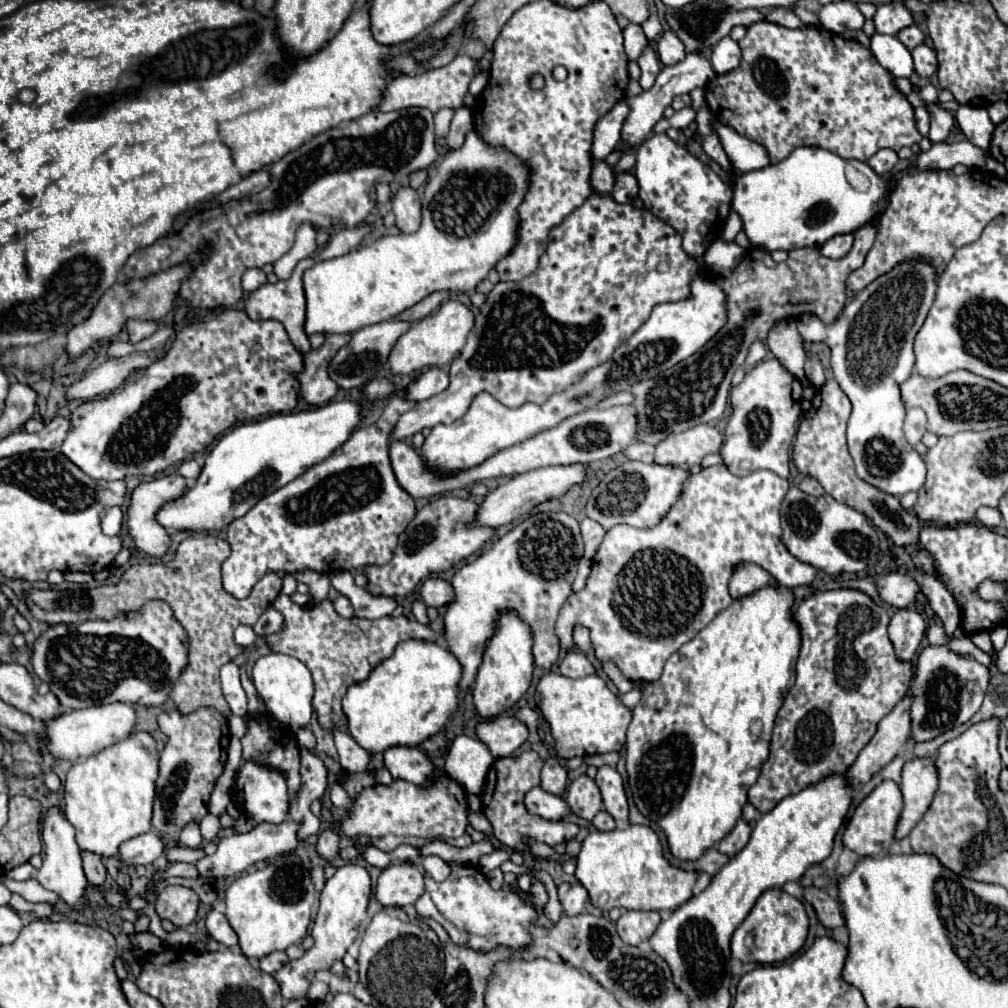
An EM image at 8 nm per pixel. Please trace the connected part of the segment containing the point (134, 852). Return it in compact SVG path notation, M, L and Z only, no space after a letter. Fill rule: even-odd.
M153 829L139 837L125 841L119 847L119 857L127 865L149 865L165 851L165 847L167 843L163 841L163 835Z

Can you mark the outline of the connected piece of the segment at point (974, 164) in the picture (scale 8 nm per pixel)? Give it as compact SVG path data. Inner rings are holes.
M971 141L959 143L937 143L931 145L929 151L917 155L915 167L917 169L953 169L955 165L965 165L969 169L985 169L987 151L973 145Z

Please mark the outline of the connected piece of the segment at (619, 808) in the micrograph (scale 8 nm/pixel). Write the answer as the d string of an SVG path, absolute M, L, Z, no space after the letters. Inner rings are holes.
M603 765L597 769L595 781L601 789L605 811L617 823L627 825L629 823L629 803L627 803L627 795L625 795L625 787L623 787L623 779L621 779L619 771L615 767Z

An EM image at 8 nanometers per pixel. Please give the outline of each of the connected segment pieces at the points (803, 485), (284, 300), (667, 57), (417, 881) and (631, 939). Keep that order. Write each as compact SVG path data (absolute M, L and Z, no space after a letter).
M805 477L805 479L799 483L799 489L801 489L803 493L807 493L807 495L815 495L815 497L819 497L819 495L825 493L823 487L819 485L819 481L813 479L813 477Z
M331 239L327 251L323 251L323 253L317 255L315 259L303 259L303 261L299 261L297 267L295 267L295 271L293 271L293 275L291 275L287 281L277 281L275 285L265 283L265 285L261 285L257 291L253 291L253 293L249 295L251 299L247 297L247 301L245 301L245 311L247 311L247 315L249 315L251 319L275 319L275 321L283 323L283 327L285 327L285 331L287 331L291 343L295 345L295 349L299 349L301 353L307 353L307 351L311 349L311 345L309 345L309 339L307 339L305 329L303 329L303 325L305 325L305 297L303 297L301 275L303 275L303 271L305 271L307 267L311 267L311 265L317 263L319 259L329 259L329 257L333 257L333 255L343 255L343 253L347 253L347 247L339 247L339 249L337 249L337 247L339 247L339 245Z
M663 31L659 37L661 39L657 41L657 55L663 65L675 65L685 59L685 55L687 55L685 47L673 31Z
M409 863L389 865L377 879L375 899L383 907L405 907L415 903L425 891L423 873Z
M625 911L617 921L617 933L625 943L639 945L655 933L659 921L657 911Z

